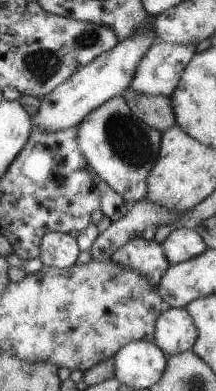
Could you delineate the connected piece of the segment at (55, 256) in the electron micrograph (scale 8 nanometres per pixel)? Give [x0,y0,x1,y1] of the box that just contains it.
[39,232,81,269]

